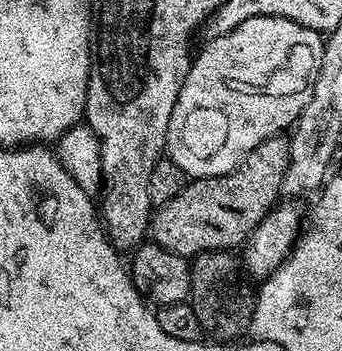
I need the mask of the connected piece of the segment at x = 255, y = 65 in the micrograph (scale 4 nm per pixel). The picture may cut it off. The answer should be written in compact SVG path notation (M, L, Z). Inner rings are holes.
M257 17L240 23L240 27L228 31L223 37L213 38L206 44L210 45L204 46L199 53L197 50L190 70L186 72L186 78L180 87L180 95L176 99L176 107L172 107L172 119L168 123L168 131L166 132L165 156L172 163L176 163L176 167L180 167L183 174L190 179L219 177L225 173L231 173L253 149L260 147L260 143L264 143L269 137L285 134L297 122L298 116L301 115L304 107L310 101L310 90L314 88L314 80L320 71L324 37L317 29L309 29L300 23L289 21L283 17Z

